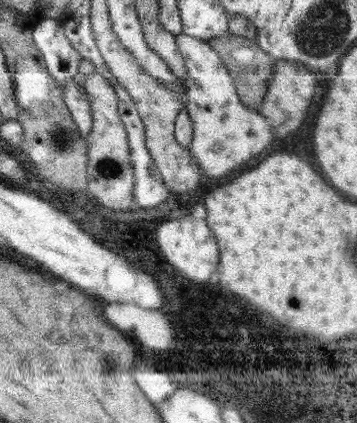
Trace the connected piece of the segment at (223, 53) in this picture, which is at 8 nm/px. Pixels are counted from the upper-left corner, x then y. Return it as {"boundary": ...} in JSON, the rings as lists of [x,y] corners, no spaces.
{"boundary":[[[229,31],[209,39],[207,43],[217,52],[219,59],[232,77],[239,101],[248,109],[258,112],[262,103],[262,96],[266,92],[266,82],[269,81],[273,70],[274,57],[265,53],[255,40],[237,36]]]}

